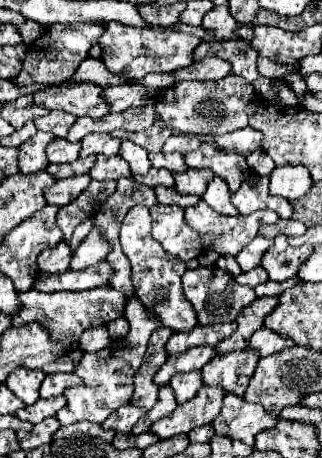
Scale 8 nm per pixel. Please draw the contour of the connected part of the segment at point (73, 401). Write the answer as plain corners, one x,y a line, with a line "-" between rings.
130,297
124,309
124,317
130,323
130,331
124,339
110,343
106,349
96,351
96,353
84,353
82,361
78,363
78,369
74,371
78,377
84,379
82,387
70,387
64,391
68,403
62,411
56,413
56,419
60,425
72,425
76,421
90,421
90,423
102,423
112,411
116,411
122,405
130,403
130,397
134,393
134,373
140,369
148,339
154,333
154,329
160,329
162,323
158,317
150,317
146,313
146,305
138,301
138,297

